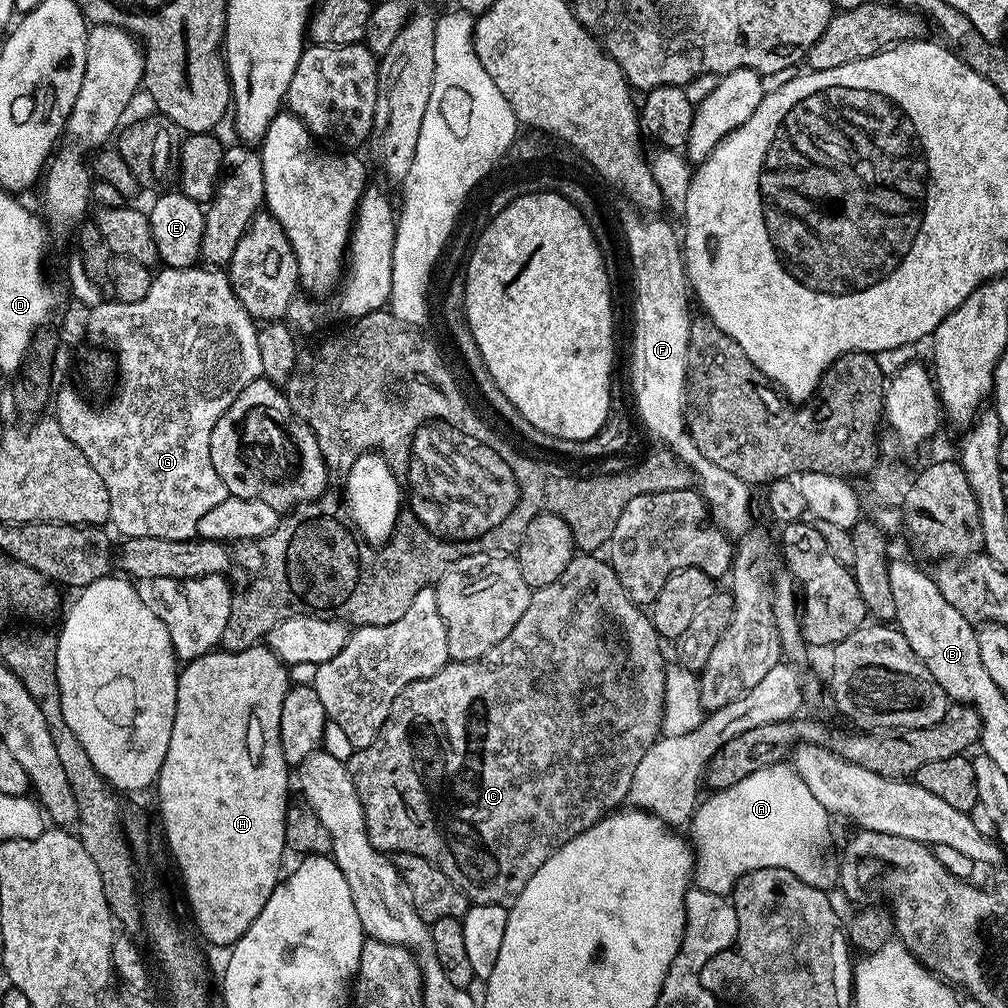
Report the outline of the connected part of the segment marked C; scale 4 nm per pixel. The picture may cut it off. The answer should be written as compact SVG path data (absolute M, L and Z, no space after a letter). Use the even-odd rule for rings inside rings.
M596 554L574 555L569 565L562 571L562 574L558 575L554 582L533 591L530 606L526 606L526 614L522 614L522 618L518 618L518 623L514 625L514 630L510 630L510 634L506 634L506 638L502 638L502 642L498 642L498 646L486 650L486 654L482 654L473 660L452 660L445 664L442 670L438 670L438 674L430 674L430 678L410 682L410 686L406 686L400 691L398 698L394 698L390 714L380 728L379 734L374 738L374 742L370 742L370 746L365 748L355 749L352 757L346 762L348 773L354 782L354 790L358 792L358 802L362 802L368 837L376 850L385 854L395 854L397 852L418 854L418 858L426 858L426 862L438 866L438 870L442 870L442 874L446 874L446 878L450 878L450 882L454 882L454 886L458 886L458 890L465 892L472 904L511 905L512 901L518 898L518 894L522 894L526 882L530 882L530 878L534 878L534 870L538 870L538 866L542 866L542 862L546 862L546 858L550 858L550 854L554 854L566 842L570 842L570 838L582 834L590 826L597 824L606 813L617 811L628 799L630 782L634 782L634 770L638 770L638 762L642 762L642 754L646 754L646 750L650 750L653 742L660 739L662 735L663 700L664 691L666 690L666 661L664 662L664 652L660 649L662 637L658 634L656 627L653 626L651 615L641 605L634 603L628 597L622 582L618 582L611 563L607 559L599 560L598 557L599 555ZM608 619L612 619L613 626L620 631L620 636L624 639L624 648L615 648L604 637L608 632Z

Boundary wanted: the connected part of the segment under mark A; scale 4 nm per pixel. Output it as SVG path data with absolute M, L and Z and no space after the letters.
M781 762L754 770L742 782L711 795L709 800L699 801L690 821L695 887L728 896L743 872L785 868L810 886L831 889L833 877L828 877L828 868L820 857L830 814L791 766Z

